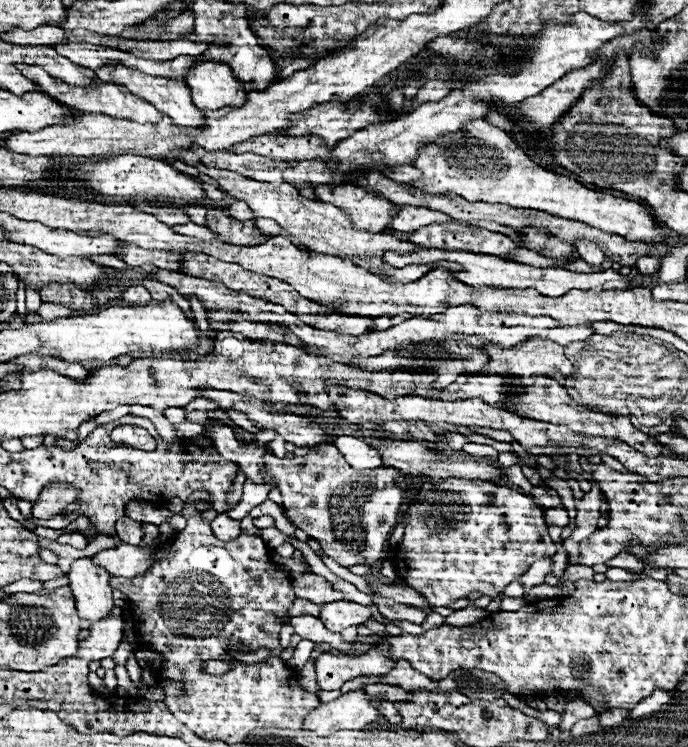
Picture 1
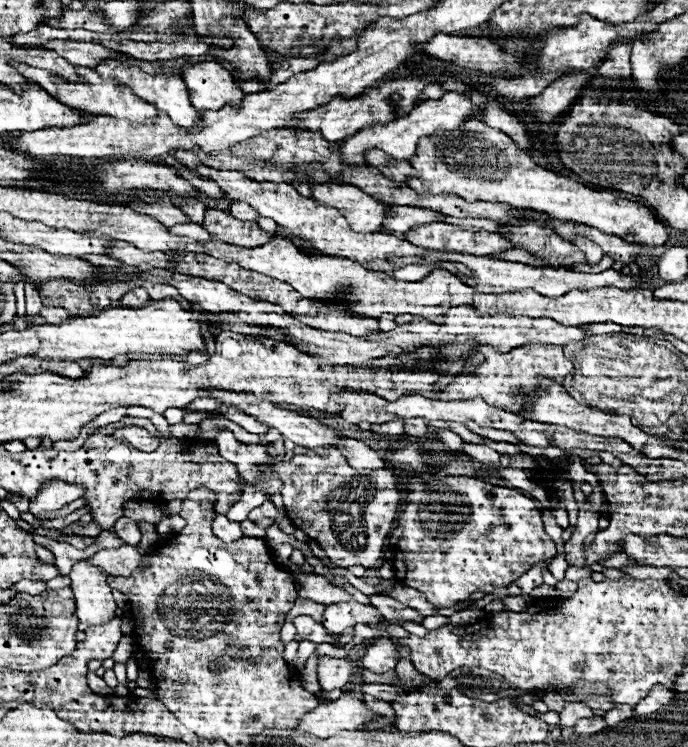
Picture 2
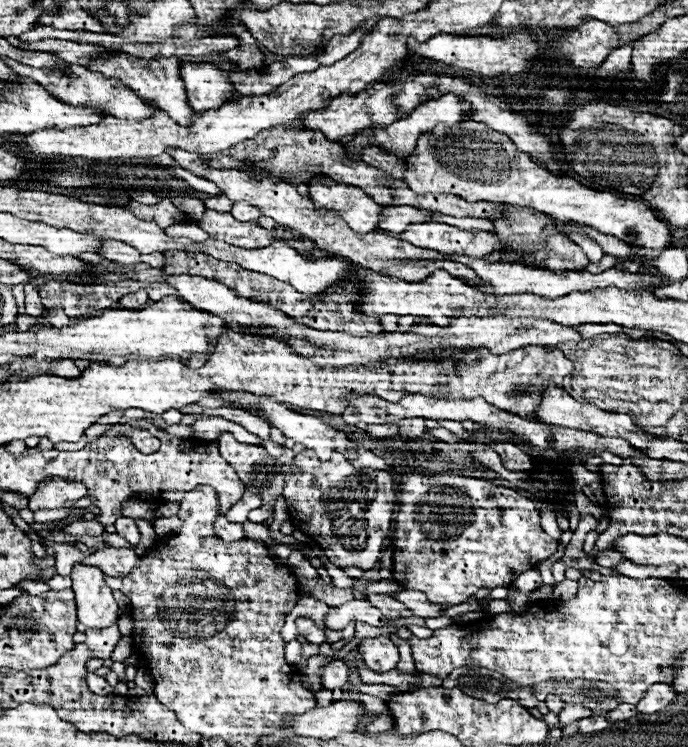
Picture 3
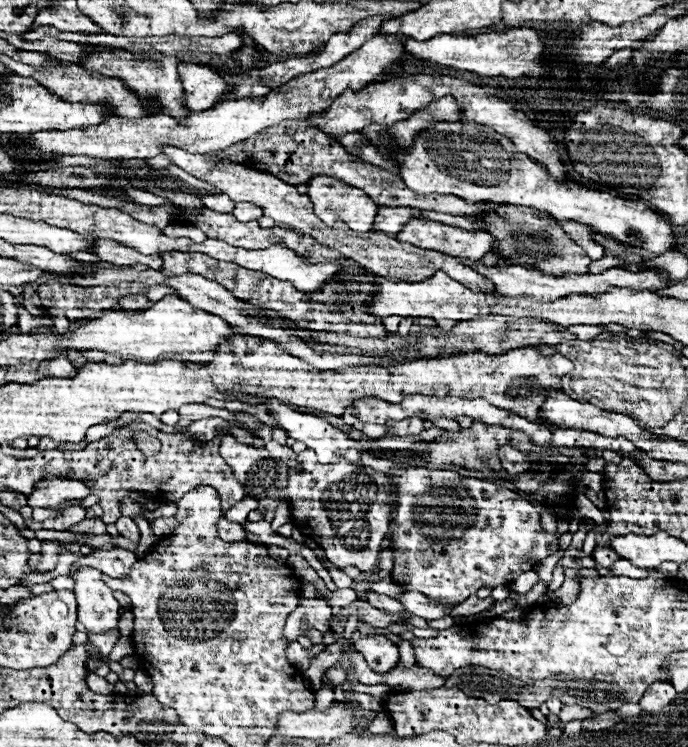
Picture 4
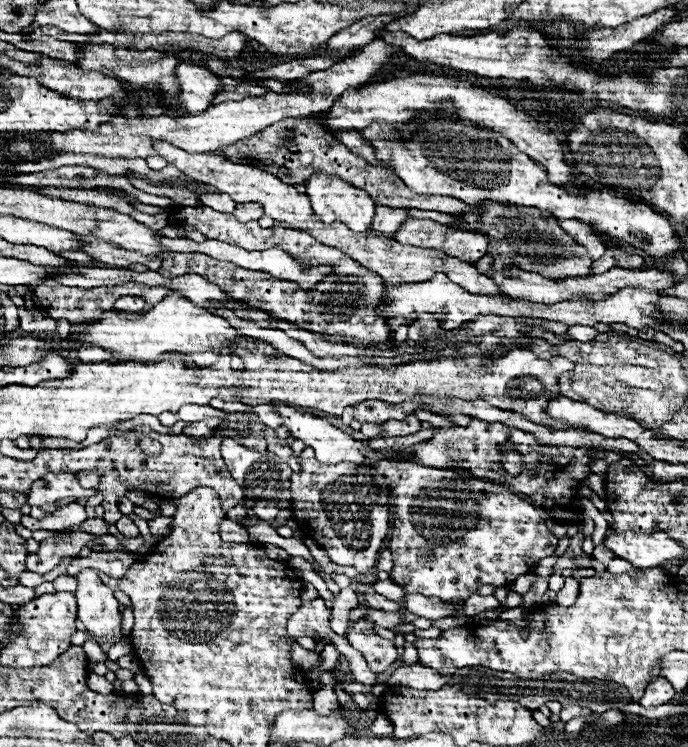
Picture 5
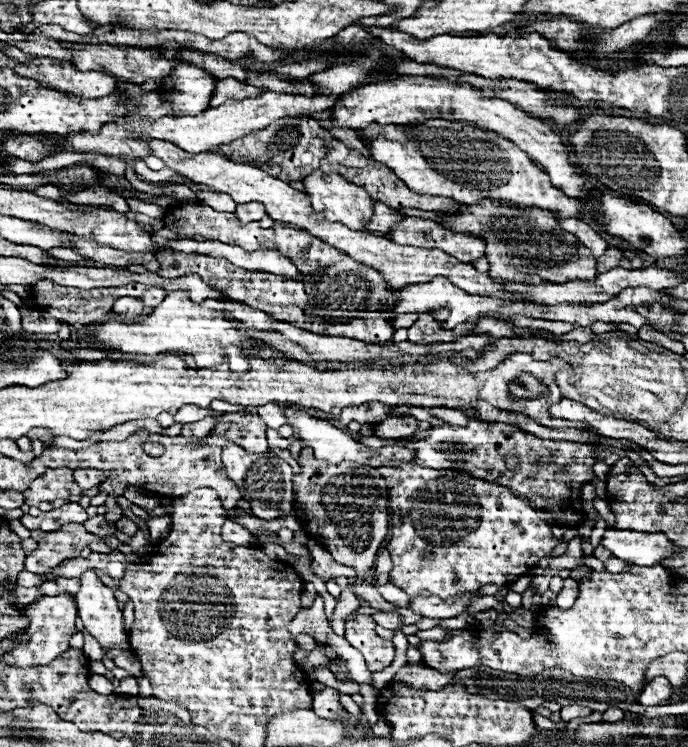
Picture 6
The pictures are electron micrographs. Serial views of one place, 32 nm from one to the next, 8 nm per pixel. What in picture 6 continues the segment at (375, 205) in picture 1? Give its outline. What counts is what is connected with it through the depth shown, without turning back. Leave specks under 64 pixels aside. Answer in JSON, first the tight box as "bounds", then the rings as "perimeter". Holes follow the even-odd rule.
{"bounds":[302,170,372,230],"perimeter":[[[320,170],[308,174],[302,182],[304,182],[306,194],[312,198],[314,210],[323,212],[328,222],[338,220],[352,230],[364,230],[364,222],[370,220],[370,216],[372,216],[372,198],[368,196],[368,192],[364,192],[364,188],[348,182],[340,174],[326,174]]]}

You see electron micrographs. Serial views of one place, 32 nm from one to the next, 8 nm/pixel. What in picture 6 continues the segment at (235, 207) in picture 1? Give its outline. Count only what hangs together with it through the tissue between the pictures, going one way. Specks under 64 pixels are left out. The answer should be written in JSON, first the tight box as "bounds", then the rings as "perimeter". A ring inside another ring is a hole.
{"bounds":[234,204,266,222],"perimeter":[[[240,204],[234,212],[242,222],[258,222],[266,216],[266,208],[262,204]]]}

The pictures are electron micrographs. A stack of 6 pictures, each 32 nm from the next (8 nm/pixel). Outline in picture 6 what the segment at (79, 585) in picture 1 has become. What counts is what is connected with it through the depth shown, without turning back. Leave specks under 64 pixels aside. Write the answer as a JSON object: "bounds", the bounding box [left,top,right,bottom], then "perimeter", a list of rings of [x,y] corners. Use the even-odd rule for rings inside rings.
{"bounds":[76,570,130,650],"perimeter":[[[86,570],[80,576],[76,604],[84,628],[100,642],[104,650],[130,648],[118,600],[114,598],[114,592],[98,580],[94,570]]]}

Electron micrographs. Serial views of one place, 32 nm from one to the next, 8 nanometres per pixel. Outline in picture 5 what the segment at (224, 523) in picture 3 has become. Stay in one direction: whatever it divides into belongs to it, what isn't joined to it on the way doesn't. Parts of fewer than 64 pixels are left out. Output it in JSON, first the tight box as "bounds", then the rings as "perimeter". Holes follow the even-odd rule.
{"bounds":[220,518,250,544],"perimeter":[[[228,518],[220,524],[220,536],[222,536],[224,542],[238,542],[238,544],[248,544],[250,542],[248,530],[242,524],[238,524],[234,520],[228,520]]]}

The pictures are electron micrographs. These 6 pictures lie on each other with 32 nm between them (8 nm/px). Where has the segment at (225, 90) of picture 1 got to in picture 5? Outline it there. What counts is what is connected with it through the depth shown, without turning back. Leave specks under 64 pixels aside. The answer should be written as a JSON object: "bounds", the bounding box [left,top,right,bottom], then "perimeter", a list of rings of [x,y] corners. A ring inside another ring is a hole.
{"bounds":[176,64,220,114],"perimeter":[[[178,64],[176,66],[176,80],[180,84],[180,94],[176,100],[176,110],[180,114],[196,114],[204,112],[204,108],[212,106],[212,96],[220,88],[220,78],[204,72],[204,68],[196,68],[196,64]]]}

